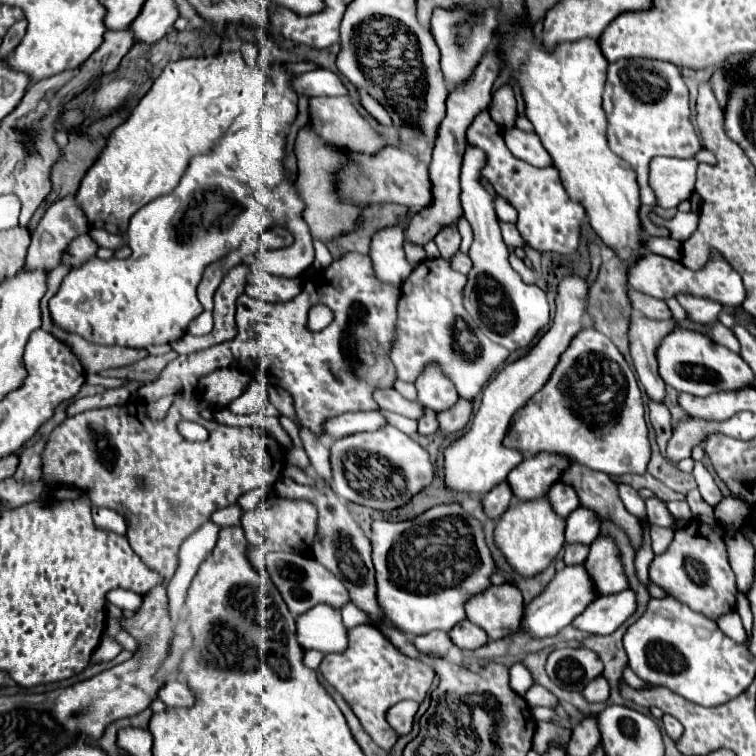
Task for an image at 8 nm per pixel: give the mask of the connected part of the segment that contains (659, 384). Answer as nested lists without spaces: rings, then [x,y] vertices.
[[[633,312],[629,328],[629,348],[635,362],[639,382],[643,384],[647,396],[653,402],[663,402],[665,382],[657,372],[657,348],[661,340],[679,326],[679,320],[671,318],[667,322],[651,320],[641,312]]]

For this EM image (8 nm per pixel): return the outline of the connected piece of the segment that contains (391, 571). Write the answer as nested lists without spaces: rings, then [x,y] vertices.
[[[439,504],[413,520],[405,522],[373,522],[371,536],[373,554],[377,554],[377,600],[387,620],[409,636],[421,636],[433,630],[449,632],[455,624],[467,618],[465,602],[491,586],[491,576],[497,564],[485,542],[483,526],[477,518],[465,512],[459,504]]]

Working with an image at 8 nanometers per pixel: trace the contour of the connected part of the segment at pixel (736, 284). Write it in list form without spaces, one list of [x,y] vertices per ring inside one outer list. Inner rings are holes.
[[[645,252],[629,268],[627,278],[629,278],[629,286],[633,286],[635,290],[639,290],[643,294],[649,294],[649,296],[655,296],[655,298],[661,300],[671,298],[677,292],[689,292],[689,294],[701,294],[701,296],[713,298],[717,302],[723,302],[725,306],[741,306],[745,296],[747,296],[745,286],[741,282],[741,276],[717,254],[711,258],[711,262],[703,270],[693,272],[693,270],[685,268],[681,262],[675,262],[675,260],[669,260],[669,258]]]

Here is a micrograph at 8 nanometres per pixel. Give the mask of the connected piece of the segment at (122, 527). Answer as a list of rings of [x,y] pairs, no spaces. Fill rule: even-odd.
[[[95,508],[93,522],[101,530],[111,530],[115,534],[125,534],[127,532],[127,524],[125,524],[123,516],[119,512],[111,510],[111,508]]]

